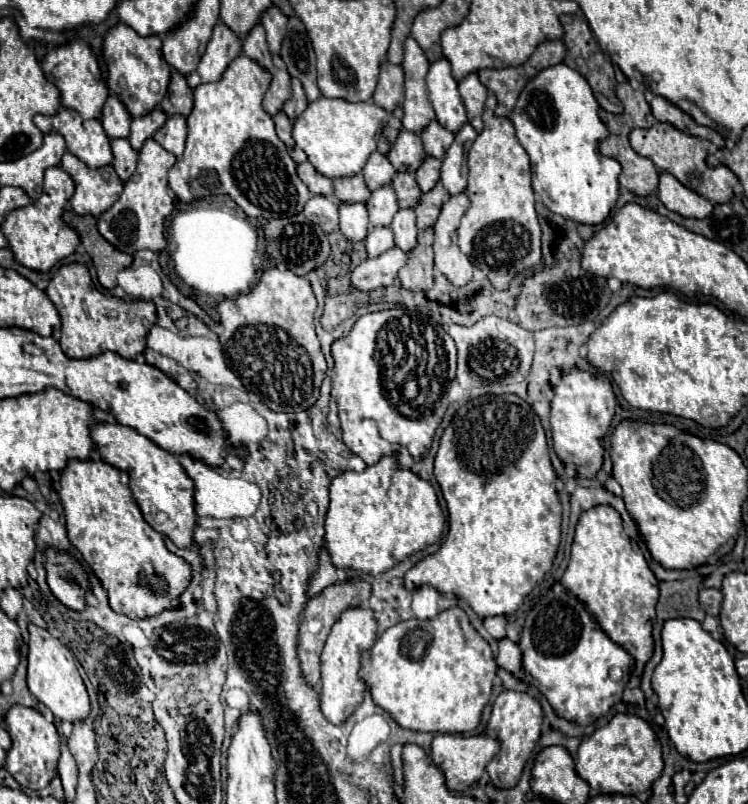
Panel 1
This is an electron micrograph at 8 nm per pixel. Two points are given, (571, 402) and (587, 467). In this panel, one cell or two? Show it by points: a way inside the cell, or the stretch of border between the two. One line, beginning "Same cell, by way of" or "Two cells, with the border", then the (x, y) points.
Same cell, by way of (594, 450)

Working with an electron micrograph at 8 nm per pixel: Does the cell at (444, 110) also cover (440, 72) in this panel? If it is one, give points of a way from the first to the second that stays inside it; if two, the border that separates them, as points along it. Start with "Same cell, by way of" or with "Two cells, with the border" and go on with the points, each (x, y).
Same cell, by way of (440, 109)

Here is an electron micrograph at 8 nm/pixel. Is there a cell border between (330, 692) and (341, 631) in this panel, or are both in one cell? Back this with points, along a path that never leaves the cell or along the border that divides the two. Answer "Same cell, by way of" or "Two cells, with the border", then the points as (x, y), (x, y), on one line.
Same cell, by way of (331, 662)

